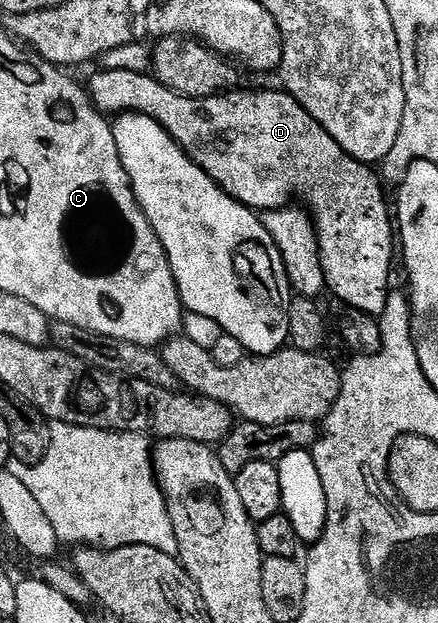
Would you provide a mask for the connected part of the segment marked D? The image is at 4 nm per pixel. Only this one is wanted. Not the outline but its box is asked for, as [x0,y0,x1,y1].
[86,70,394,315]

